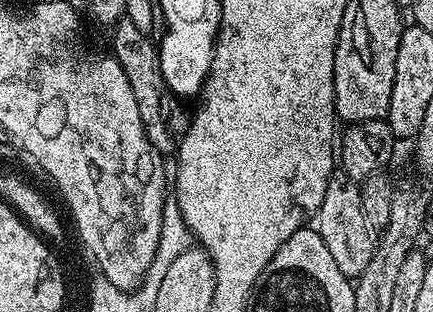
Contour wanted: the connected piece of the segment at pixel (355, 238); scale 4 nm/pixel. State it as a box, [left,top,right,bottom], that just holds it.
[313,174,377,278]

